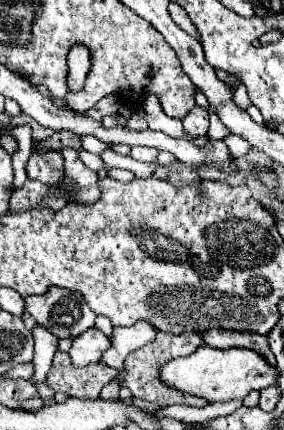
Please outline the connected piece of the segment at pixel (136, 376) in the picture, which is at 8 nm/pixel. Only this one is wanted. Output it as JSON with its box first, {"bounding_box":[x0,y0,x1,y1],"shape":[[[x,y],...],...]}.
{"bounding_box":[120,331,208,407],"shape":[[[158,331],[156,339],[152,343],[146,343],[144,347],[140,347],[138,351],[132,351],[126,357],[126,367],[124,371],[128,373],[126,379],[120,383],[124,387],[128,387],[132,391],[134,397],[138,399],[146,399],[152,405],[158,407],[168,407],[174,403],[182,403],[182,405],[192,405],[192,407],[204,407],[208,401],[206,399],[198,399],[194,395],[182,395],[180,391],[170,391],[170,387],[166,387],[160,379],[158,379],[158,367],[162,367],[162,363],[168,363],[170,359],[176,359],[180,355],[190,355],[200,347],[202,339],[196,333],[180,333],[180,335],[172,335],[172,333],[162,333]]]}

